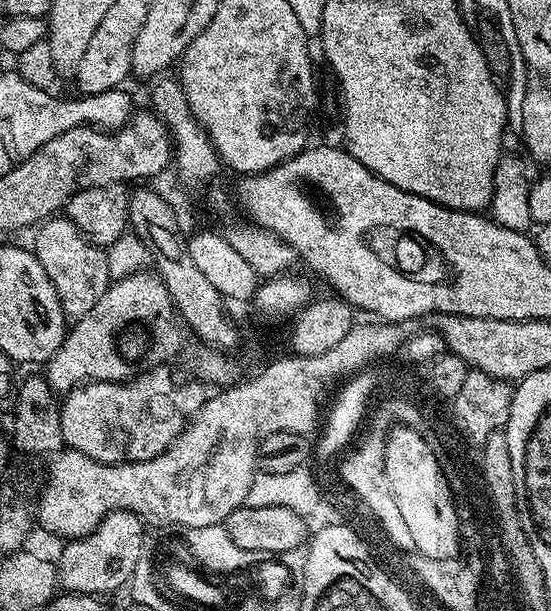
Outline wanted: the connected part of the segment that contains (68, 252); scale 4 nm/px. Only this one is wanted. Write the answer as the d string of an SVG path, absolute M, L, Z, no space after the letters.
M55 214L49 220L43 220L34 234L33 254L40 266L44 266L44 274L48 274L52 286L56 286L67 321L84 318L84 314L104 298L112 283L106 252L93 244L65 214Z

